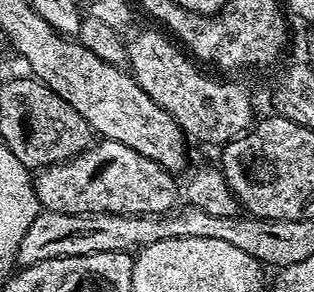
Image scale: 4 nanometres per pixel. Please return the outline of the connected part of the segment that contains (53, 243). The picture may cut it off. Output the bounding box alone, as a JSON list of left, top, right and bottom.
[17,210,141,266]

